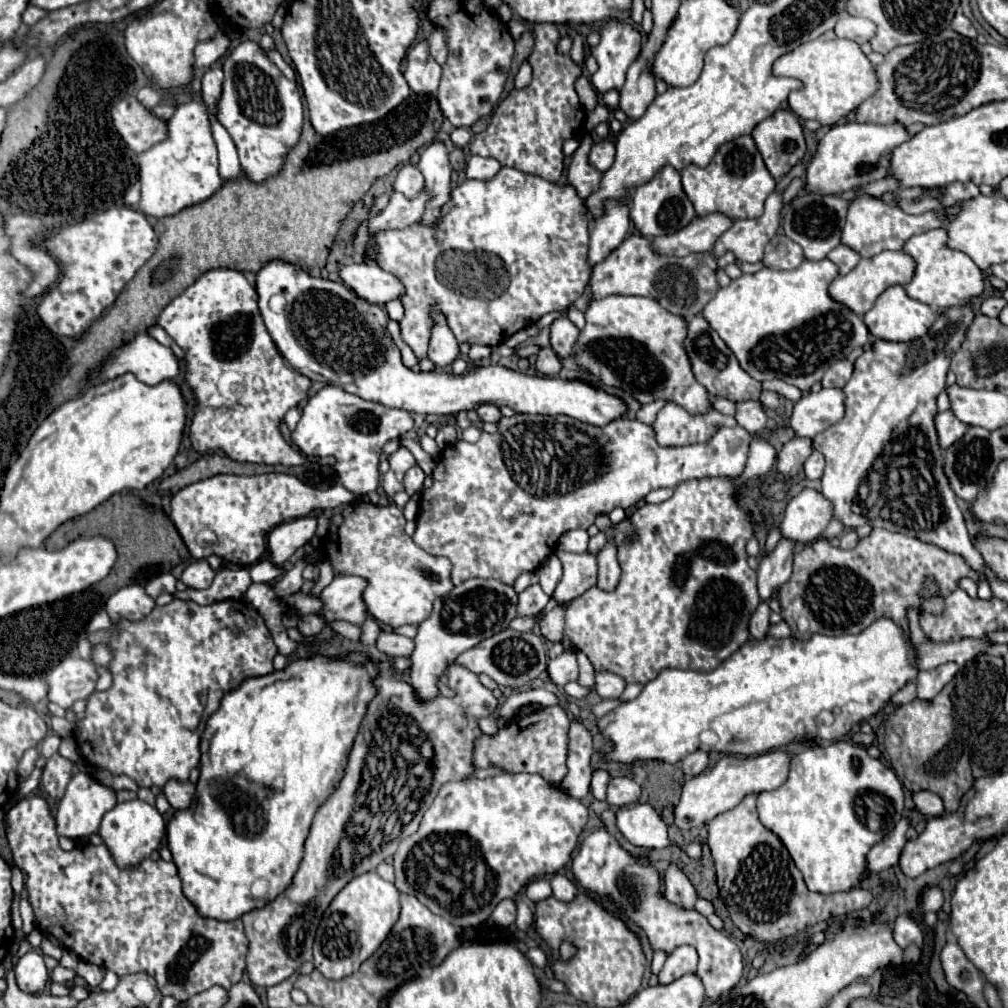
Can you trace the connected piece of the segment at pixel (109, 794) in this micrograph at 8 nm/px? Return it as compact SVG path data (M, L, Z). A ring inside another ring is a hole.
M77 772L71 782L67 784L65 796L61 798L59 806L57 806L57 814L55 814L55 828L59 836L67 836L71 840L75 838L83 838L89 834L95 834L99 830L101 818L105 812L109 812L113 806L117 804L115 800L115 792L109 790L107 786L95 782L91 776Z

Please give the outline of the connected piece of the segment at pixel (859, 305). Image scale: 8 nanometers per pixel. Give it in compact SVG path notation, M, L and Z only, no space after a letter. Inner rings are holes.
M903 250L881 252L879 256L873 256L873 258L861 258L859 264L847 276L837 276L829 286L829 296L835 302L853 310L855 314L863 316L867 310L873 308L875 300L879 298L879 294L883 290L887 290L889 286L895 286L895 284L907 286L909 280L913 278L913 272L915 272L915 260L911 260L911 256L907 256Z

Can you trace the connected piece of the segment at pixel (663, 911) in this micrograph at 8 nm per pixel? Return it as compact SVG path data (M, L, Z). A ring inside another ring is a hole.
M605 828L591 832L583 840L577 854L573 856L573 874L577 878L577 884L583 886L589 894L609 896L615 900L617 906L623 906L625 916L645 930L653 950L665 950L669 954L681 944L693 946L699 957L697 975L704 988L707 988L709 1000L717 1000L721 994L727 994L741 980L743 960L739 946L725 932L711 928L707 918L699 912L683 910L669 904L661 896L657 872L651 866L639 864L629 852L619 846L615 836L611 836Z

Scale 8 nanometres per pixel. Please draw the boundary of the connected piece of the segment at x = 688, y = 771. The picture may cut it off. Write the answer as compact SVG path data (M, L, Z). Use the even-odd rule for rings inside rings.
M695 750L689 756L685 756L681 764L683 764L685 776L699 776L709 764L709 754L705 750Z

